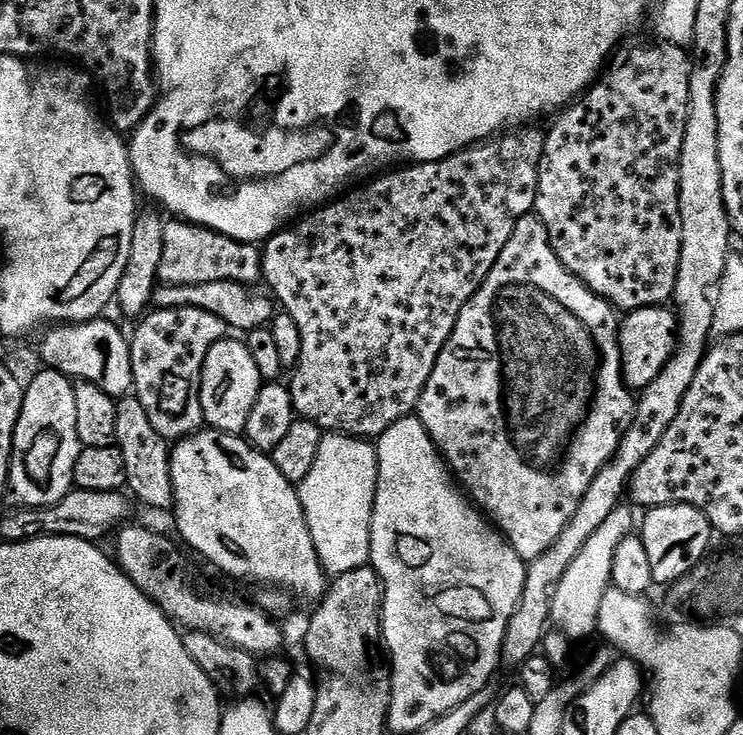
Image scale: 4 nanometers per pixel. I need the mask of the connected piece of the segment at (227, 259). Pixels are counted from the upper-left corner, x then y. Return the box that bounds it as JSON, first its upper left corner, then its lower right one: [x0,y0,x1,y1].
[160,218,261,285]

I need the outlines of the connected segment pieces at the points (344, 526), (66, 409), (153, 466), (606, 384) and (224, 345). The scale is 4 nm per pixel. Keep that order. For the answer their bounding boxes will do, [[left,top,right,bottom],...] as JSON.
[[298,434,378,578],[8,370,81,508],[115,394,173,508],[415,214,636,562],[200,339,261,433]]

